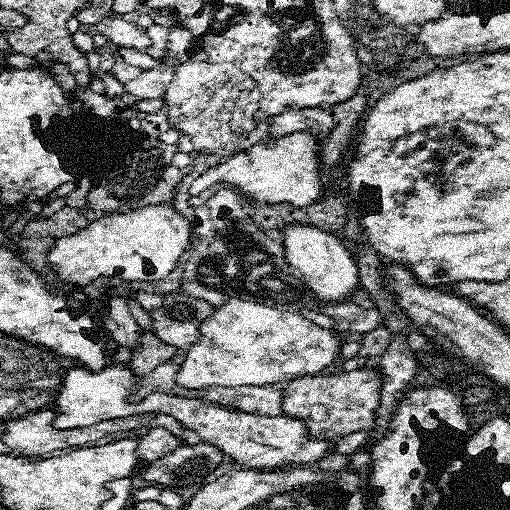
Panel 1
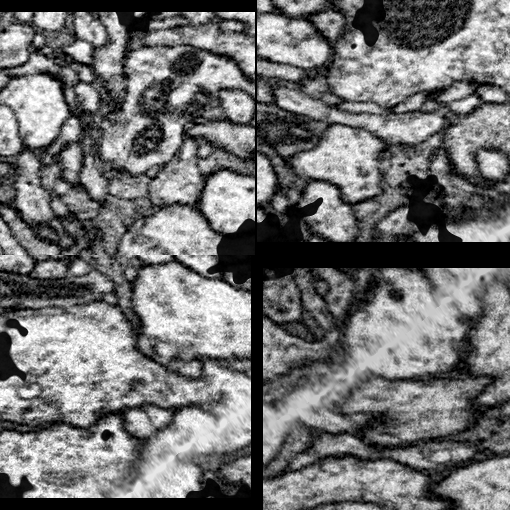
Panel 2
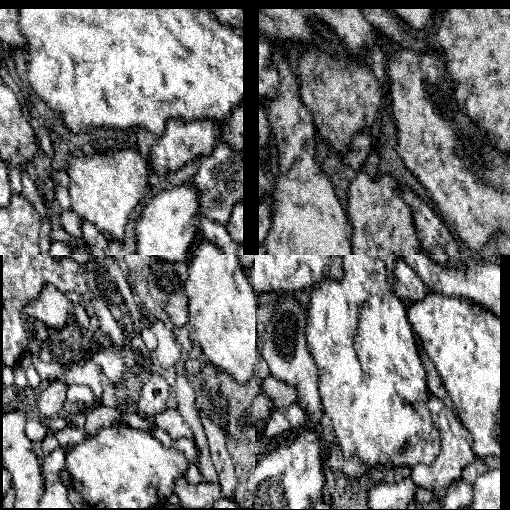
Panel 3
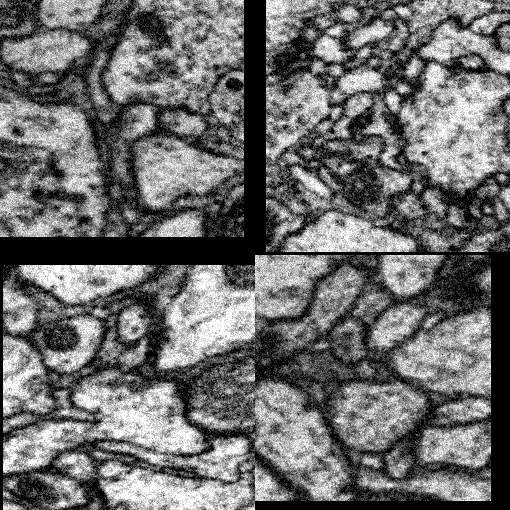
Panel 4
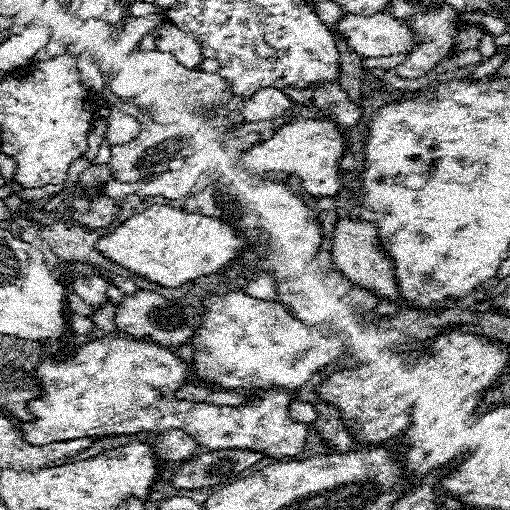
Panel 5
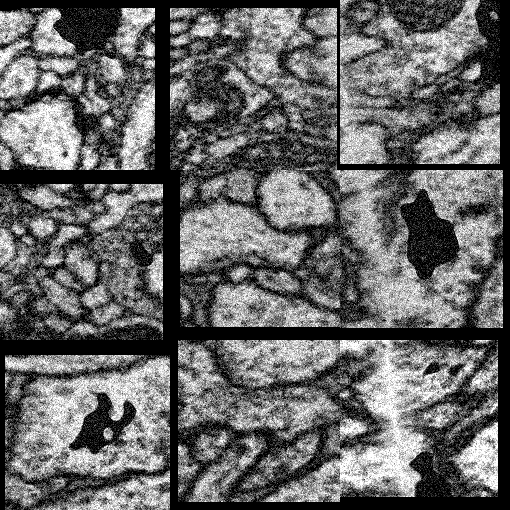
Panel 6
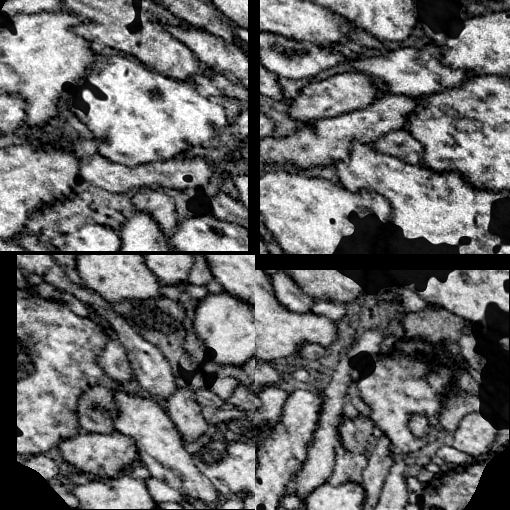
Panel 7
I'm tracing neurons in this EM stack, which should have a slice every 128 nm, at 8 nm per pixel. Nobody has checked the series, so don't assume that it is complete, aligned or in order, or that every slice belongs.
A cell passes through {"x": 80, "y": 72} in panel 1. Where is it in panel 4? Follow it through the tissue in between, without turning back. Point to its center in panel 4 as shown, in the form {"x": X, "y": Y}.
{"x": 428, "y": 13}

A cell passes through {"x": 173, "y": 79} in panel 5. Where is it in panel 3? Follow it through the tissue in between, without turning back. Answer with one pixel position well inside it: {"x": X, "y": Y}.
{"x": 52, "y": 398}

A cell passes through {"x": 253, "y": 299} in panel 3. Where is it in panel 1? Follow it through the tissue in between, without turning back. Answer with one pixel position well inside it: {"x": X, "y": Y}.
{"x": 143, "y": 246}

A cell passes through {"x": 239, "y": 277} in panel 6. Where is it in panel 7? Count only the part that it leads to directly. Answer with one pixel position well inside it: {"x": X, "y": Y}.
{"x": 334, "y": 309}

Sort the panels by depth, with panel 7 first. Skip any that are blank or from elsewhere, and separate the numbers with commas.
7, 2, 6, 3, 5, 4, 1

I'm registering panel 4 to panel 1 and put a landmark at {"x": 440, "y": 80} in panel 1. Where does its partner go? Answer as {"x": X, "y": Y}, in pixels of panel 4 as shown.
{"x": 22, "y": 93}

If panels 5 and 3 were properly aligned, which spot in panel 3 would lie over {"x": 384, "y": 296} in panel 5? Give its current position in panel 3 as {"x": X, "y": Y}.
{"x": 235, "y": 100}

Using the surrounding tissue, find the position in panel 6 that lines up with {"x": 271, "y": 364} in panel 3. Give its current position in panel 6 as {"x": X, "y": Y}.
{"x": 131, "y": 322}

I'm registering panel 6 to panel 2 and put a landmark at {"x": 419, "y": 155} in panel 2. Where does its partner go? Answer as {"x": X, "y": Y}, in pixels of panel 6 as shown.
{"x": 440, "y": 141}

